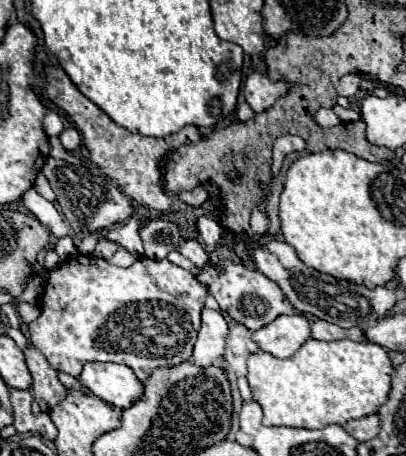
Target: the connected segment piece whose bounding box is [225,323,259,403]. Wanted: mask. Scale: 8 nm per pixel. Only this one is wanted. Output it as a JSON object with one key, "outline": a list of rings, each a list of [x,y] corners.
{"outline":[[[235,323],[231,329],[229,329],[229,335],[227,335],[227,349],[225,349],[225,359],[231,363],[231,367],[235,369],[237,377],[239,377],[239,391],[241,391],[241,397],[245,403],[253,401],[251,397],[251,389],[247,385],[247,357],[251,353],[257,353],[259,351],[259,345],[253,341],[253,331],[249,331],[245,325],[241,323]]]}

